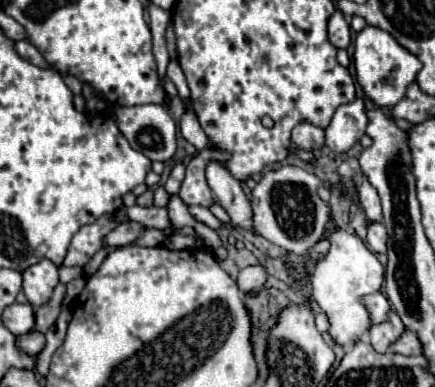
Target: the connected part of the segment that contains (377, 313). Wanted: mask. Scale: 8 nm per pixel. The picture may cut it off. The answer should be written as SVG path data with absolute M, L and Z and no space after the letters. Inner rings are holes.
M371 293L371 295L363 297L363 305L367 307L373 323L383 323L387 319L387 311L391 309L389 301L383 293Z

